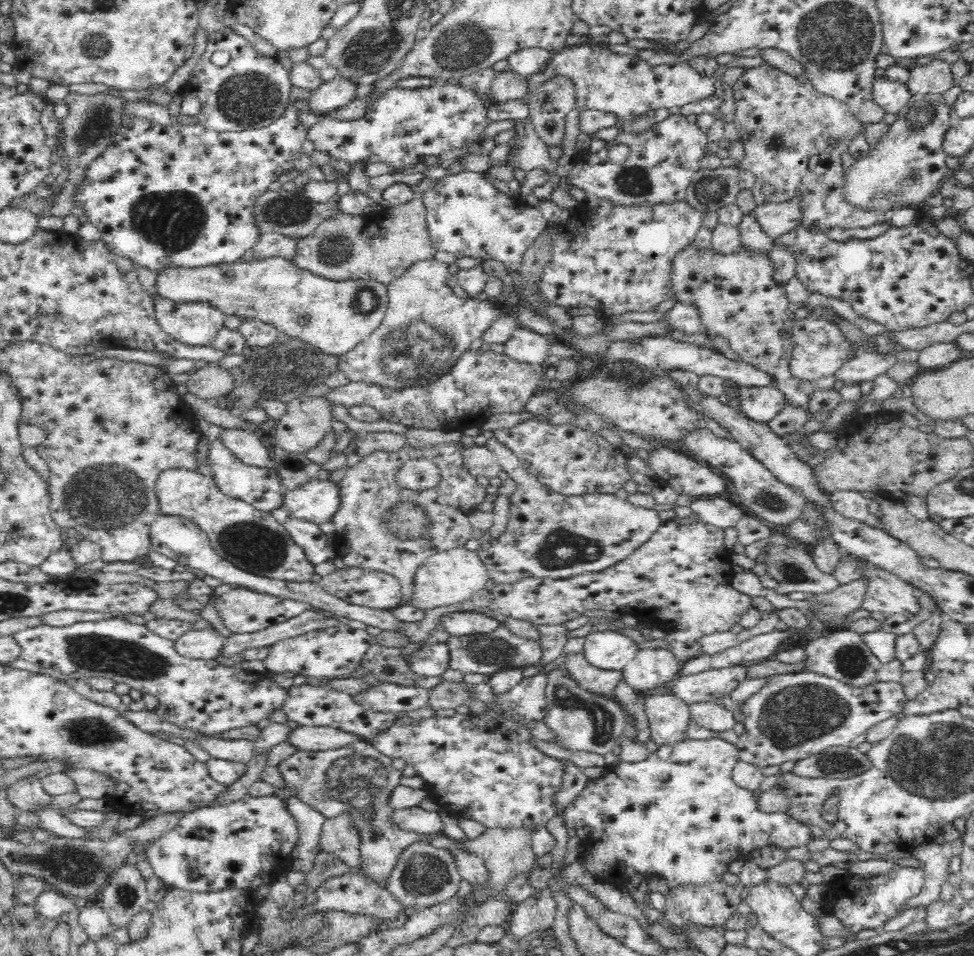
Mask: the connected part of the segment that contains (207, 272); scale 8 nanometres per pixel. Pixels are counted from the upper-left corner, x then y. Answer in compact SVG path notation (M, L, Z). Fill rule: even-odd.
M282 257L243 259L197 269L170 266L156 274L156 285L160 298L186 305L204 302L226 317L267 323L278 331L279 344L290 337L336 357L352 351L379 328L388 298L387 286L380 282L322 278Z

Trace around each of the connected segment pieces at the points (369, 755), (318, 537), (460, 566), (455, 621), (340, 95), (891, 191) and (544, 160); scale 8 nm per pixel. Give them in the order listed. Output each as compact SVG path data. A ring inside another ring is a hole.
M371 741L330 750L300 750L277 764L286 786L295 788L299 800L316 808L327 818L336 818L342 812L350 812L353 824L361 834L359 866L352 869L356 874L386 887L400 854L414 842L430 843L435 835L420 835L396 829L390 823L392 809L388 807L390 794L401 785L402 771L396 769L392 759L378 752Z
M281 506L273 508L270 513L290 533L292 540L304 551L311 565L318 566L328 559L334 559L333 547L317 524L290 518Z
M457 546L429 556L418 568L414 578L412 606L422 610L439 606L470 603L475 594L490 580L486 565L477 551Z
M458 610L440 618L442 627L451 635L488 634L500 626L497 620L492 620L483 614Z
M338 76L334 80L322 83L308 98L308 108L316 116L328 116L338 108L352 102L356 96L356 82Z
M913 94L910 100L896 114L896 122L890 125L888 132L866 153L859 154L850 168L843 168L841 195L844 202L852 208L882 212L888 216L899 213L899 209L912 204L920 204L926 198L934 196L941 188L944 180L953 170L946 165L943 142L950 126L952 107L944 101L942 94Z
M530 120L516 124L514 130L521 144L518 167L525 171L535 168L547 170L553 180L556 177L557 161L550 157L547 144L537 135Z

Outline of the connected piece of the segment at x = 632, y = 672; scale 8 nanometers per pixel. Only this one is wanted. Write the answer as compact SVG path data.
M666 648L640 649L621 670L623 681L635 691L659 688L679 675L681 664Z

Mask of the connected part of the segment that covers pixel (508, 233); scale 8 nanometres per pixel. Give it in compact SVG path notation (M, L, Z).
M464 170L458 174L448 174L435 181L433 187L423 192L422 200L426 205L426 222L430 240L436 251L451 252L457 259L472 256L481 261L498 260L508 272L517 271L521 267L526 249L549 224L538 207L529 206L524 198L517 199L500 192L483 172Z

